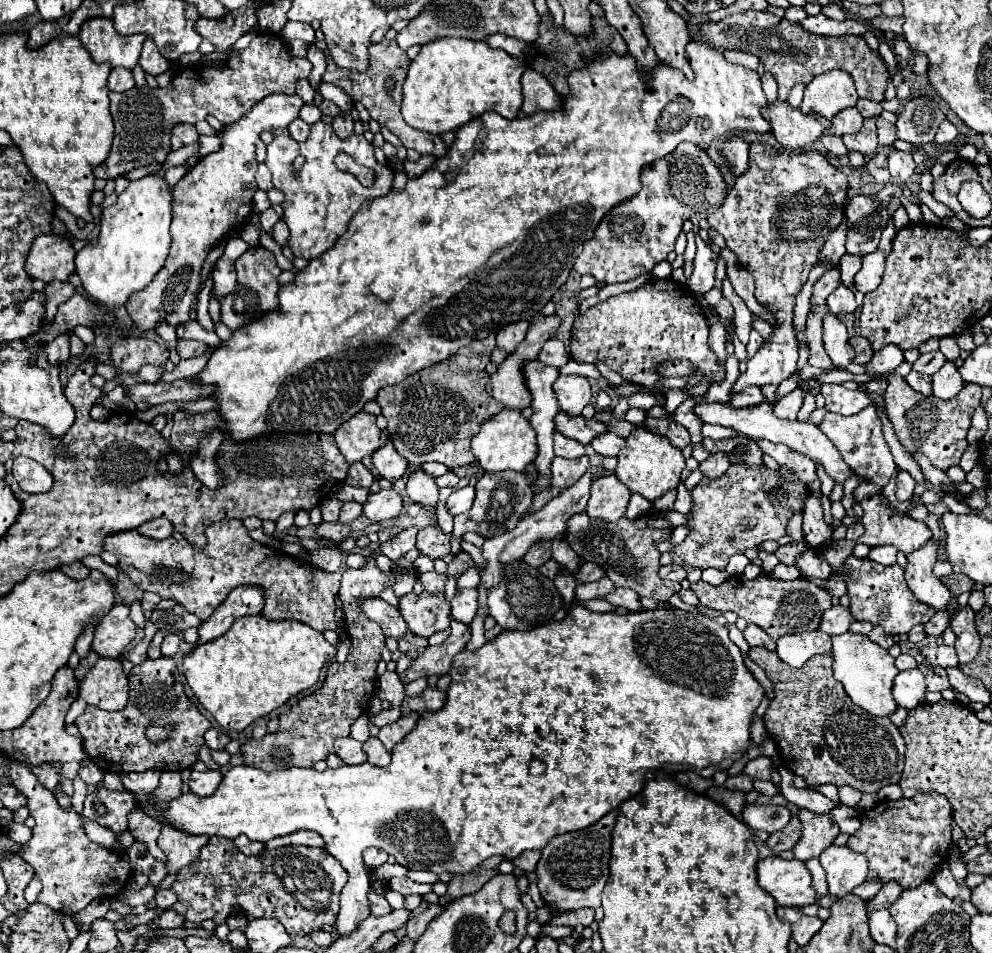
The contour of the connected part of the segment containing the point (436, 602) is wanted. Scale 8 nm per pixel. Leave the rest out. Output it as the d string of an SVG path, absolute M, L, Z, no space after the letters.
M409 592L399 600L399 610L409 630L421 638L429 638L431 634L445 630L451 622L451 608L445 602L443 594L433 596L423 592L421 596L415 596Z

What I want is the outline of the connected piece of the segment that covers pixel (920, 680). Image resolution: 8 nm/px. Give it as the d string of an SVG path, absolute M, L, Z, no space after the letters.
M919 668L899 672L893 682L893 698L903 708L917 708L925 702L925 676Z

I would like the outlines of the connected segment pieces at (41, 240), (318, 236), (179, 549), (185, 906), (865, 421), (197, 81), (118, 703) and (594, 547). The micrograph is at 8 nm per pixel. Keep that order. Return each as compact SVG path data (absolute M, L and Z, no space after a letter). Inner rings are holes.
M37 236L27 254L25 272L31 278L37 278L45 284L49 284L55 278L65 282L75 270L73 258L75 250L67 240L59 236Z
M315 122L311 126L311 134L307 142L295 142L287 130L273 130L275 140L267 146L267 168L273 174L273 186L285 194L285 202L281 204L285 214L283 220L289 226L289 246L297 258L313 260L325 254L339 236L347 230L351 218L361 210L361 206L369 200L375 200L379 196L385 196L391 190L393 182L393 170L389 166L377 164L373 156L373 146L365 140L365 136L349 136L347 140L339 140L333 132L333 128L325 122ZM337 152L347 152L359 162L361 166L367 166L375 172L375 182L371 186L363 186L353 174L341 172L333 158ZM303 156L305 164L299 172L293 172L291 162Z
M219 520L213 522L205 528L207 536L207 546L203 550L193 550L193 546L187 540L149 540L135 530L129 532L119 532L119 536L109 536L105 540L105 550L113 552L119 560L121 570L131 578L135 586L141 590L149 590L159 594L161 598L173 598L177 604L185 606L187 612L195 614L201 620L207 620L215 608L227 598L227 594L241 586L241 584L257 584L265 590L265 608L261 612L263 618L267 620L299 620L317 632L327 632L327 630L337 630L335 624L335 596L339 592L339 582L341 582L341 572L325 572L311 562L303 558L289 556L281 550L275 550L271 546L259 544L249 536L249 530L243 526L241 520Z
M217 836L209 838L193 864L179 870L171 890L177 894L173 910L189 922L213 920L219 926L231 914L243 912L247 920L279 920L289 936L309 936L325 924L335 924L339 894L345 884L345 868L321 848L281 846L257 856L245 856L233 840L221 840Z
M867 406L861 412L853 414L853 416L839 416L833 412L827 412L823 422L819 424L821 432L825 432L825 436L837 446L837 450L841 452L843 460L853 468L853 472L857 476L861 476L863 480L875 482L877 486L887 486L887 482L891 480L891 476L895 474L895 462L891 456L891 450L883 438L881 432L881 420L875 412L875 406Z
M259 34L245 50L233 56L225 68L195 66L187 68L171 80L167 88L131 88L129 92L111 92L111 114L115 120L115 140L109 158L93 172L97 178L117 178L133 168L161 164L171 152L169 136L177 124L195 124L213 114L221 124L231 124L245 114L257 100L269 94L295 94L295 84L307 78L311 62L297 58L289 48L269 34Z
M99 658L79 684L79 696L103 710L125 708L127 692L127 676L119 658Z
M647 512L645 516L637 520L621 518L619 522L603 522L603 520L591 520L587 514L577 514L567 522L567 540L573 546L573 550L585 560L595 562L605 568L607 576L613 580L615 586L631 588L639 596L649 596L661 602L667 602L675 592L679 592L679 584L671 584L659 578L659 552L655 550L653 542L661 538L671 536L673 526L665 520L661 520L655 512Z

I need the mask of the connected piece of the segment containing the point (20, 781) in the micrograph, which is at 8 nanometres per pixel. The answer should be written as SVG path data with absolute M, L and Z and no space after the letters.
M11 760L9 772L3 776L27 798L27 808L35 818L33 836L23 844L21 856L35 868L35 876L41 880L43 890L39 902L67 916L75 916L97 896L115 896L131 878L131 866L125 852L113 852L95 844L83 830L83 818L73 810L61 808L57 796L43 788L31 772L29 764Z

